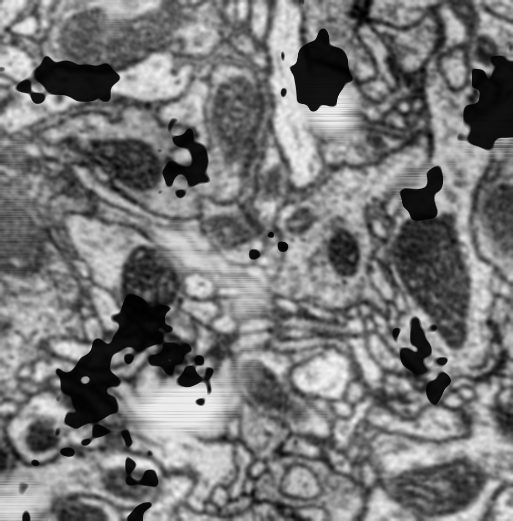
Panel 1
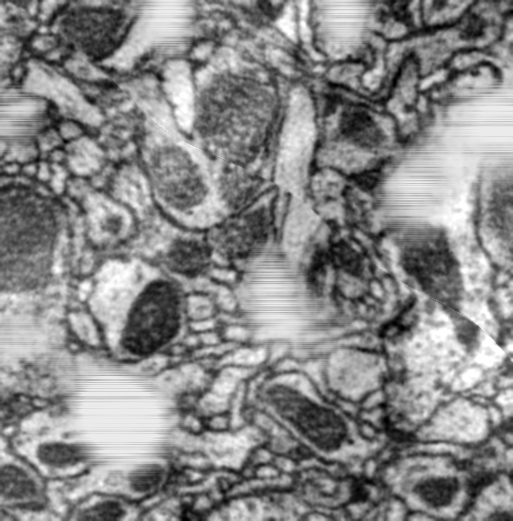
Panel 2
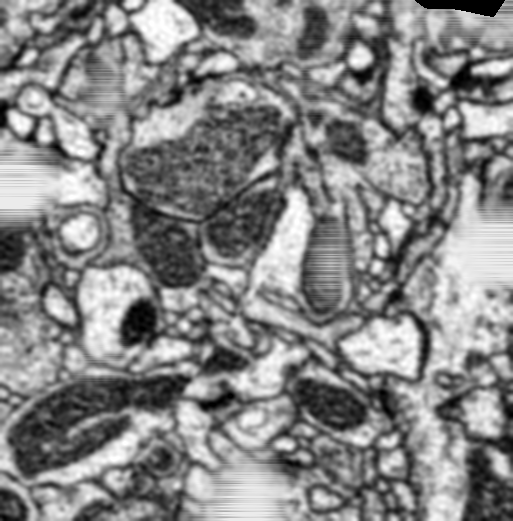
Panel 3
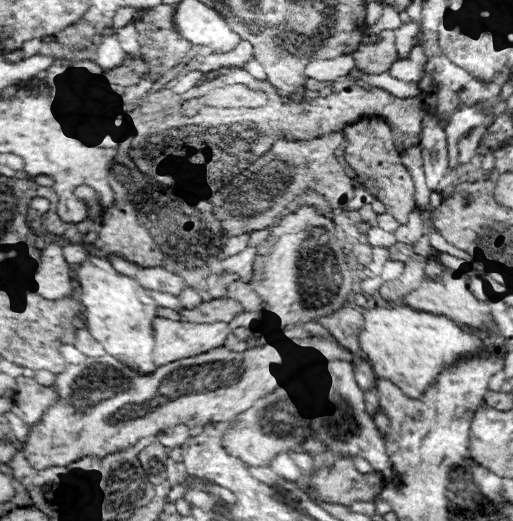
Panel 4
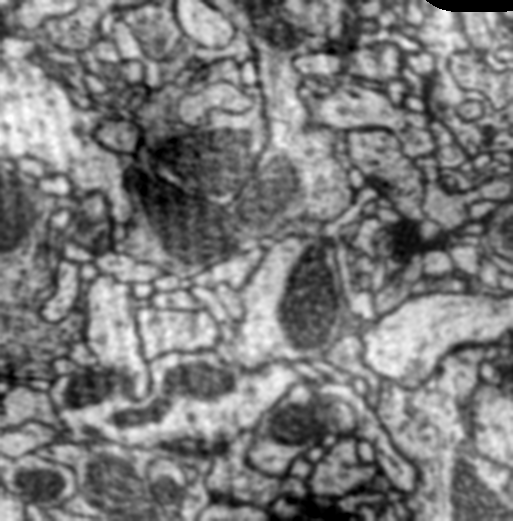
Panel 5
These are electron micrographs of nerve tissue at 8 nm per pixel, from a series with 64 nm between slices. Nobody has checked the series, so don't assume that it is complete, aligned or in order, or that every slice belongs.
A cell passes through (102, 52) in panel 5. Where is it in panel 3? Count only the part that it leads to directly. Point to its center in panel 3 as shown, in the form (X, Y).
(97, 26)

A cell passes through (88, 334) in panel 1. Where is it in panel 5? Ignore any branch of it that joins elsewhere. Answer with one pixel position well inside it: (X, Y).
(81, 354)

